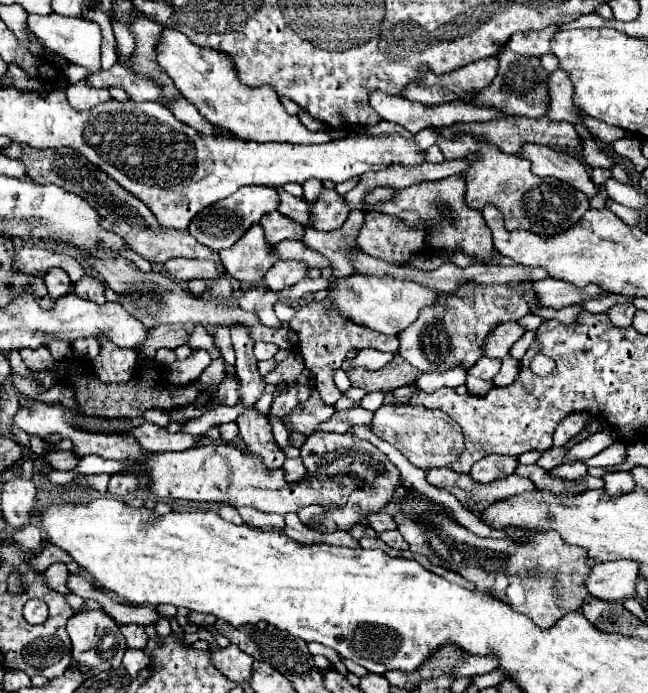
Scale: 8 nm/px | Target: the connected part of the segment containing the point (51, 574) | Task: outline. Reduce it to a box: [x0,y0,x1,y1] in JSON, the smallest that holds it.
[43,565,69,593]

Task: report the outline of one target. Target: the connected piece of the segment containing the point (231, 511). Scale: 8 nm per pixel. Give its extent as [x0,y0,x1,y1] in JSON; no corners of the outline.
[219,503,243,525]

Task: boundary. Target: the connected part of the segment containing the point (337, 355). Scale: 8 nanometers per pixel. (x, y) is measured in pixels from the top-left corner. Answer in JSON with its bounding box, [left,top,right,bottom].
[289,301,397,405]

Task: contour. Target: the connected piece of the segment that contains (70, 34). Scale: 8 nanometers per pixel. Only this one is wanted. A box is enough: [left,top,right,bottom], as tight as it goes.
[29,13,103,73]

